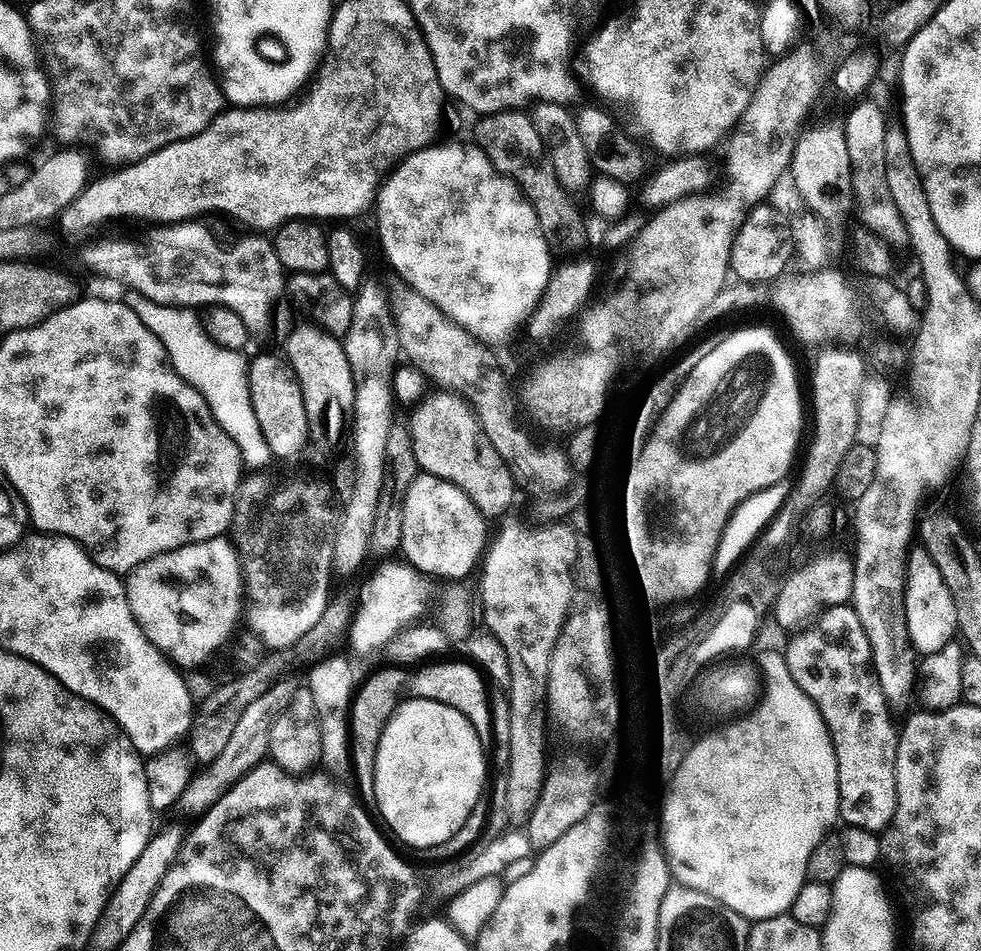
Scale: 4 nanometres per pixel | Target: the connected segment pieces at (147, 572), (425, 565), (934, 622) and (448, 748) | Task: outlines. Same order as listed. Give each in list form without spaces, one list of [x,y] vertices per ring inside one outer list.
[[[215,536],[206,542],[187,544],[158,554],[127,573],[124,580],[130,610],[146,638],[159,652],[163,652],[177,668],[187,670],[204,664],[224,643],[233,639],[236,623],[242,620],[242,589],[245,578],[240,555],[231,539]]]
[[[442,481],[442,488],[426,488],[426,496],[414,496],[412,510],[406,510],[406,522],[402,522],[400,548],[404,552],[403,559],[426,577],[439,578],[441,581],[455,582],[463,576],[473,575],[474,569],[481,563],[486,541],[490,536],[490,528],[486,525],[485,516],[480,513],[478,506],[458,490],[450,482]]]
[[[923,546],[908,550],[908,573],[904,575],[904,623],[912,648],[920,654],[942,650],[942,646],[953,643],[958,636],[956,595],[950,586],[946,586],[942,570],[938,570],[934,558],[930,558]]]
[[[409,695],[401,699],[400,704],[394,710],[394,714],[384,723],[382,736],[378,738],[378,754],[374,758],[374,807],[380,811],[379,819],[388,823],[387,831],[397,836],[404,844],[412,848],[436,848],[447,840],[452,840],[464,828],[464,823],[472,816],[480,795],[484,792],[484,779],[488,776],[488,764],[484,761],[484,748],[480,745],[480,736],[477,725],[467,720],[461,712],[454,710],[452,706],[446,706],[442,702],[434,702],[430,698]]]

